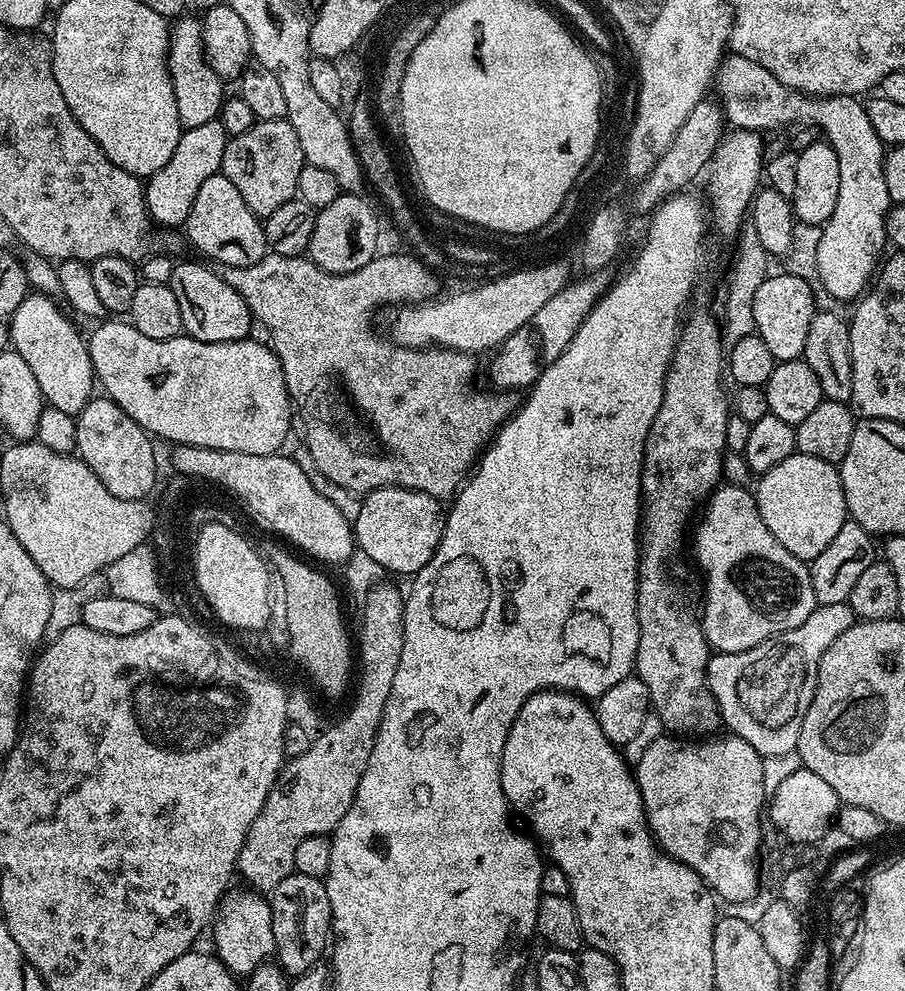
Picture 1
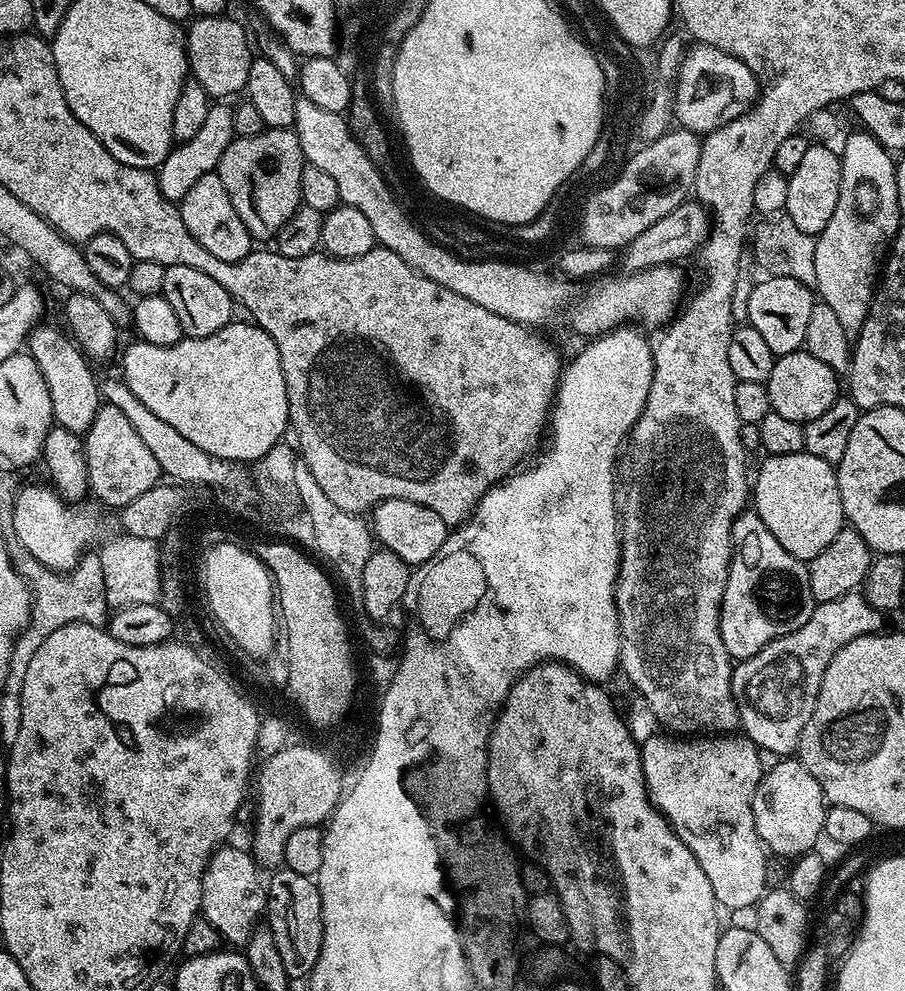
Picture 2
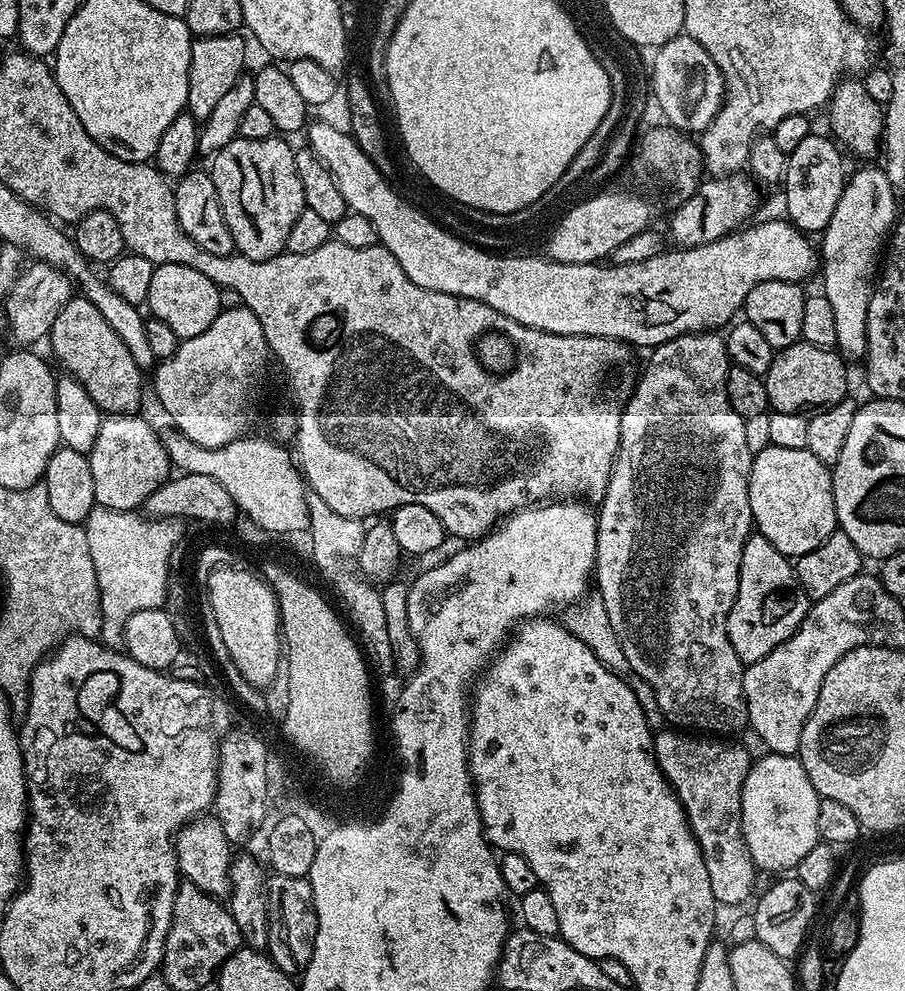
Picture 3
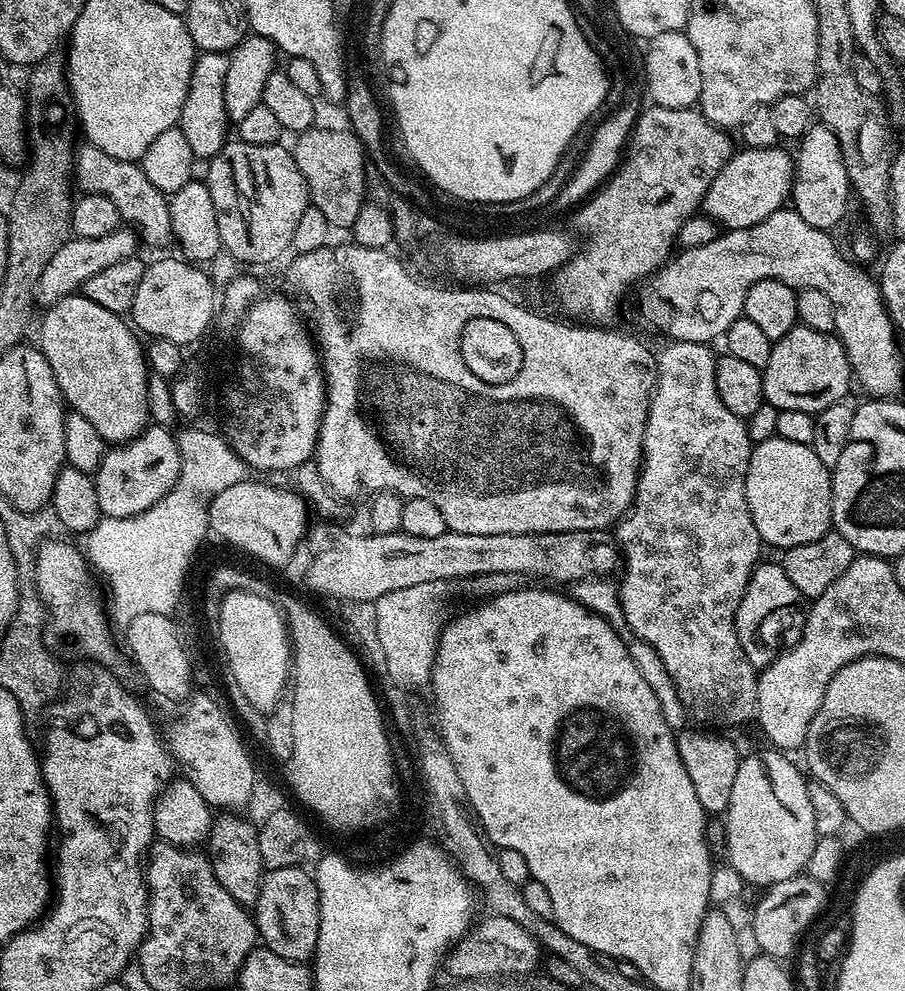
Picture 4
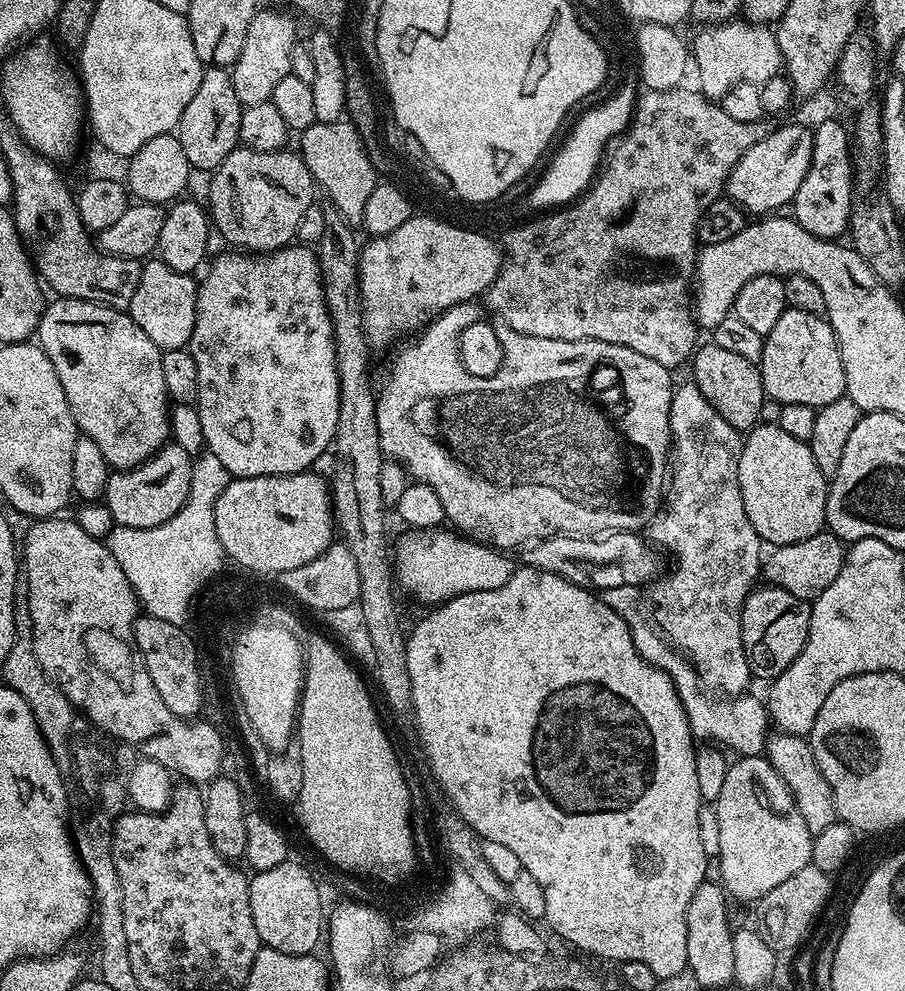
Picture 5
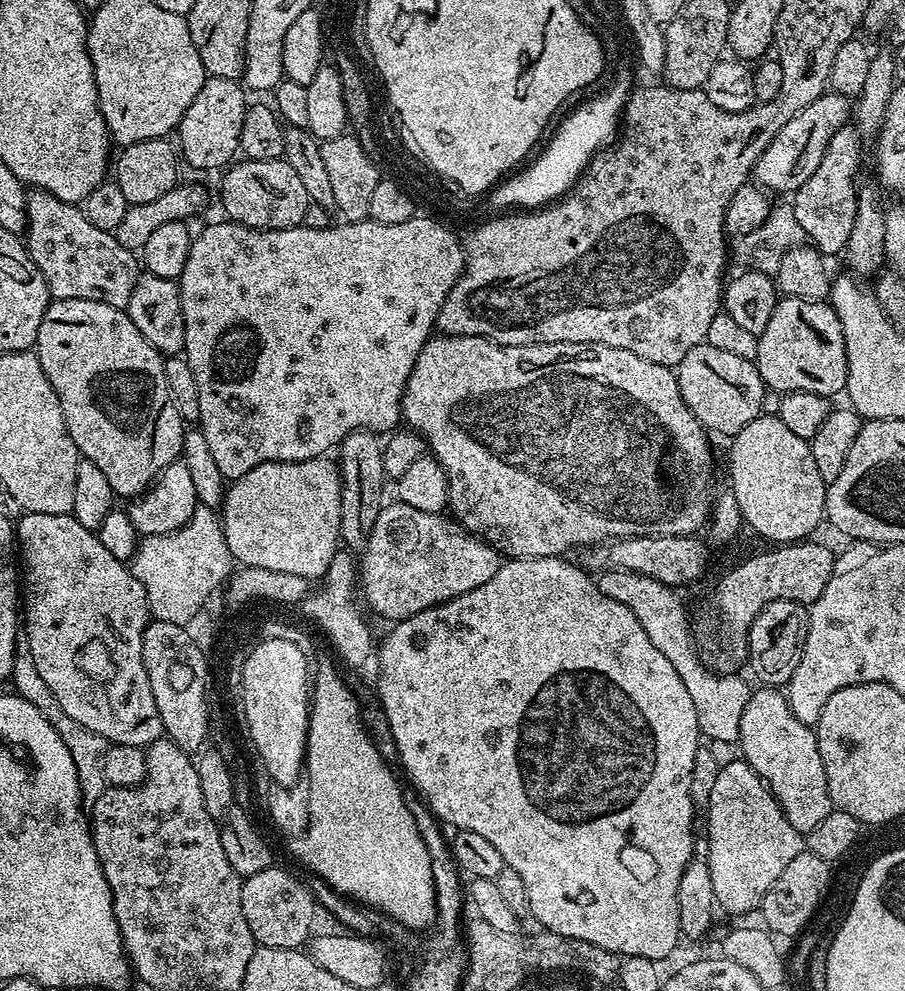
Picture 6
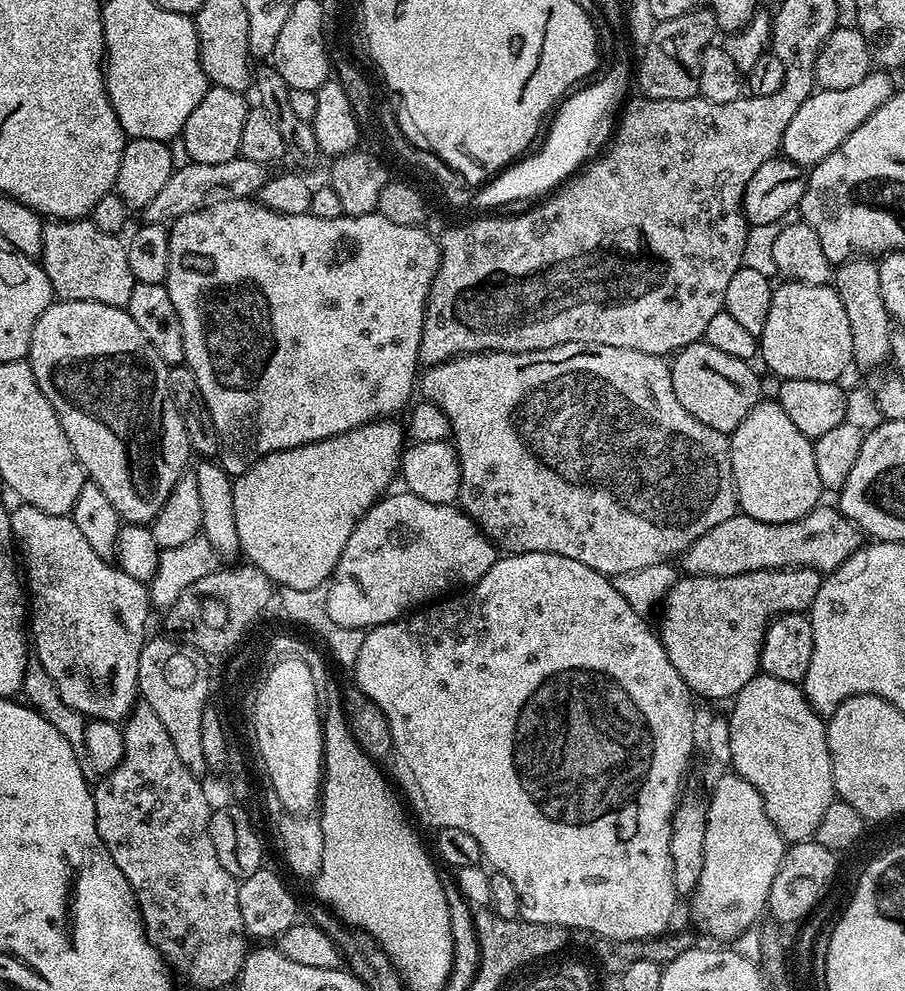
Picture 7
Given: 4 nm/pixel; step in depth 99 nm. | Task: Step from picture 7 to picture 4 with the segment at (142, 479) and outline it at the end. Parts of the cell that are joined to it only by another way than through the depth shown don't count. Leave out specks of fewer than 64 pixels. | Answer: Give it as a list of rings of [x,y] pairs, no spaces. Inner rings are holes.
[[[83,294],[64,296],[57,304],[51,305],[45,312],[48,313],[40,320],[40,341],[38,341],[38,347],[41,354],[46,358],[46,362],[50,362],[50,370],[54,370],[54,378],[56,379],[56,384],[60,387],[60,395],[63,396],[65,405],[71,411],[82,414],[84,418],[92,423],[94,430],[98,430],[98,434],[102,434],[102,438],[109,445],[127,444],[135,436],[140,435],[150,424],[147,404],[147,382],[150,369],[145,349],[142,347],[142,344],[136,341],[137,333],[130,327],[129,321],[121,313],[106,310],[106,306],[98,306],[98,302],[86,298]]]

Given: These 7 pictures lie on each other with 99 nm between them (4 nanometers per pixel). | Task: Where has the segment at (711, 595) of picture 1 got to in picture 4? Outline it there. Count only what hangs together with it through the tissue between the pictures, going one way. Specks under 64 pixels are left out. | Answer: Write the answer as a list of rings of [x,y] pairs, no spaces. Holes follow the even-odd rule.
[[[757,563],[752,571],[746,594],[736,611],[736,633],[738,642],[752,667],[757,670],[769,668],[776,659],[796,645],[804,633],[806,600],[798,586],[786,578],[783,563]]]

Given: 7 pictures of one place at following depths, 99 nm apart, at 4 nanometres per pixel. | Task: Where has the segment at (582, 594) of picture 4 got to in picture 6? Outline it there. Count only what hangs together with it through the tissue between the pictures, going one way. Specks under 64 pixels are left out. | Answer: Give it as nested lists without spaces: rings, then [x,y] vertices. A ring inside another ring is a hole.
[[[619,570],[601,571],[598,583],[602,594],[634,610],[634,618],[642,622],[642,630],[646,630],[650,642],[654,642],[654,646],[658,646],[658,650],[666,654],[670,666],[678,670],[678,678],[682,678],[686,691],[694,701],[694,714],[698,714],[701,737],[708,739],[709,736],[720,744],[735,745],[740,739],[742,712],[746,710],[746,702],[752,697],[753,689],[748,688],[747,682],[740,676],[715,676],[700,661],[701,653],[697,644],[695,646],[692,642],[692,632],[688,629],[688,614],[684,610],[683,602],[680,601],[681,593],[669,584],[658,582],[658,578],[646,578],[646,574]]]

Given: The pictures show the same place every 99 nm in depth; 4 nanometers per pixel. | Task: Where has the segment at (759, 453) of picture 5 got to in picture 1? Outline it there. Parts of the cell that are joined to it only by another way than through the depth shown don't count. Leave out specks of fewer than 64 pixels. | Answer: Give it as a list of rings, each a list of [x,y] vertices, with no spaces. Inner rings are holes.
[[[798,451],[793,452],[790,458],[778,462],[774,470],[763,473],[755,485],[754,495],[758,514],[762,514],[762,522],[766,522],[766,530],[770,530],[770,534],[774,534],[774,538],[778,538],[778,542],[782,542],[786,550],[790,550],[790,554],[805,562],[818,558],[818,554],[822,554],[822,550],[830,546],[834,534],[842,530],[845,520],[849,519],[837,465],[822,462],[822,458],[810,458]]]

